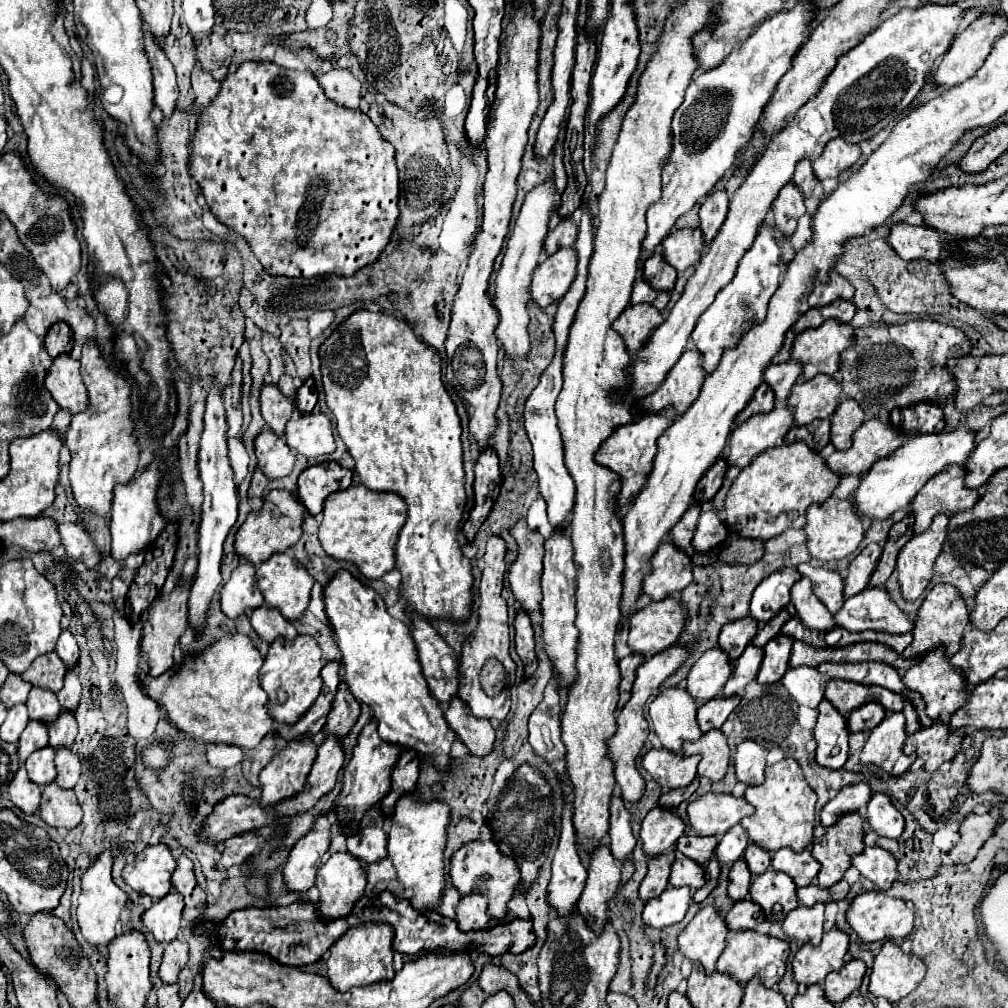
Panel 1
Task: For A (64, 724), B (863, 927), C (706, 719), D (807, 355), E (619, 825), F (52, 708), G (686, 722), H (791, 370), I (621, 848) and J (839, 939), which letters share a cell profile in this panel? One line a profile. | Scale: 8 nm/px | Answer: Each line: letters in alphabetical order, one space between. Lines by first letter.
A
B
C
D
E I
F
G
H
J

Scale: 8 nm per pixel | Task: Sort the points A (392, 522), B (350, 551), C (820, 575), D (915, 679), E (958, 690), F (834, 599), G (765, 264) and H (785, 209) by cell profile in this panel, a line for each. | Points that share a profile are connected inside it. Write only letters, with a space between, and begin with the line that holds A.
A B
C F
D E
G
H

